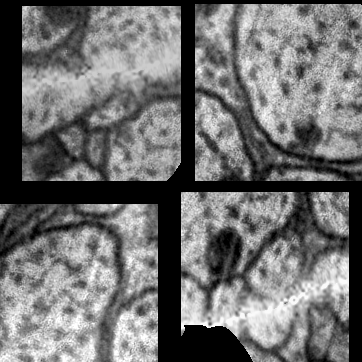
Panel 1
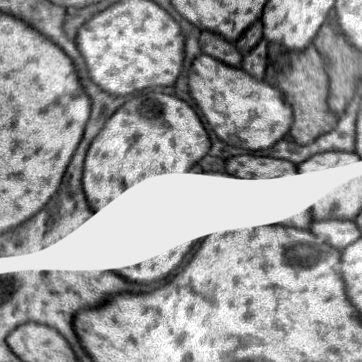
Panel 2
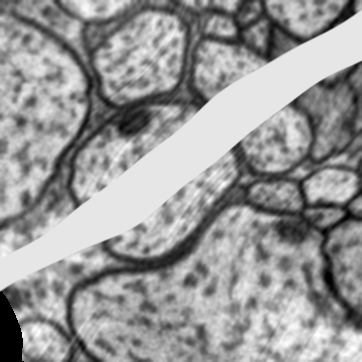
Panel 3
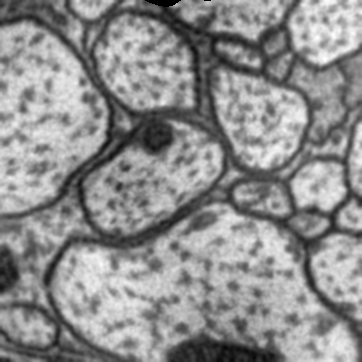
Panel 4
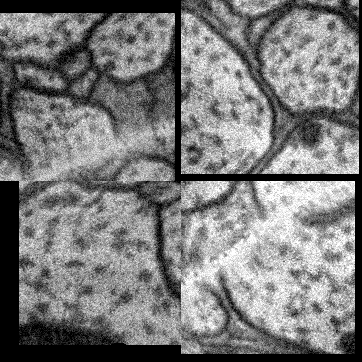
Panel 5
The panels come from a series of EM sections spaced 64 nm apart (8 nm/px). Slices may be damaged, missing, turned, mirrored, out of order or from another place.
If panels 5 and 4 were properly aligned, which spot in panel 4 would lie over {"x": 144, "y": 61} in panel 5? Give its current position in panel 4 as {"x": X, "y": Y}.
{"x": 340, "y": 46}

